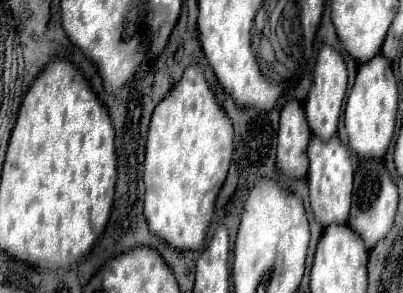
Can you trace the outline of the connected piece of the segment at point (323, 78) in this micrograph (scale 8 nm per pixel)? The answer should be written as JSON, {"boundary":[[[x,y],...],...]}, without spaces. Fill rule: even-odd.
{"boundary":[[[323,44],[321,50],[319,50],[319,56],[317,56],[317,64],[315,64],[313,86],[311,86],[307,102],[305,102],[305,116],[307,116],[309,128],[321,140],[329,140],[331,136],[337,134],[337,124],[339,124],[341,104],[343,104],[345,92],[347,92],[347,68],[345,68],[345,62],[343,62],[341,54],[335,48],[331,48],[329,44]]]}

